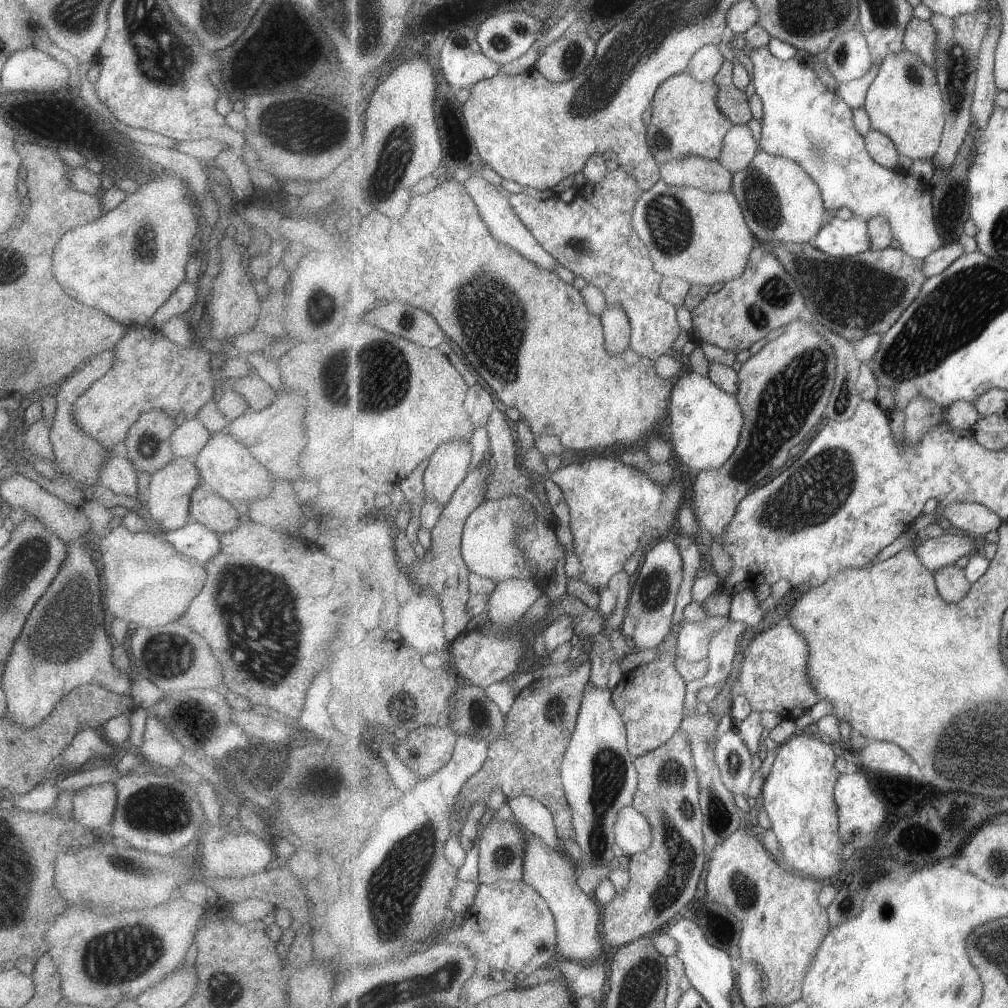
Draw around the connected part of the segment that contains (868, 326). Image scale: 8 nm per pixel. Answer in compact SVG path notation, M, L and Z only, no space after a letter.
M775 240L771 244L776 258L800 286L811 320L854 343L868 335L888 333L915 301L928 278L921 272L923 260L909 256L901 247L835 257L810 243Z

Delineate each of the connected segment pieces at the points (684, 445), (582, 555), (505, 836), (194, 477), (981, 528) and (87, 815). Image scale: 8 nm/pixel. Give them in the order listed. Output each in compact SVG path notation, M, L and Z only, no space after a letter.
M692 371L672 389L669 417L672 450L679 461L697 474L717 469L728 462L739 446L744 431L744 413L735 395L724 392L709 377Z
M593 458L580 462L564 463L563 467L550 475L551 479L563 490L565 502L569 507L569 524L573 536L574 553L580 562L580 579L591 589L601 594L607 582L620 570L624 570L627 558L642 545L641 552L653 546L659 537L669 531L677 521L677 510L681 507L683 490L678 484L654 484L642 471L630 468L613 458Z
M491 819L481 833L476 832L473 844L478 847L480 884L494 884L498 881L524 881L524 865L528 848L525 828L516 820Z
M174 458L165 467L151 473L148 491L143 497L150 518L164 531L185 527L191 521L188 516L190 495L199 484L201 480L192 460Z
M954 503L940 506L940 511L953 526L974 537L985 536L992 530L998 530L1004 524L995 512L981 504Z
M113 783L88 785L71 795L75 822L93 831L107 829L116 804L116 789Z

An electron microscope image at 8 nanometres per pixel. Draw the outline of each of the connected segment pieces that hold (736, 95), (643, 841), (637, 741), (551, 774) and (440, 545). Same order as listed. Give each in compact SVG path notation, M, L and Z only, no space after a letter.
M725 60L722 70L713 78L720 88L718 104L720 110L732 121L733 125L747 124L753 119L749 106L749 93L734 84L735 62Z
M625 807L615 824L616 845L628 857L644 852L652 844L652 829L649 820L634 807Z
M685 618L677 626L673 626L667 640L656 649L659 654L656 659L627 673L622 682L612 690L613 705L619 710L628 730L629 753L635 758L661 747L682 726L687 682L679 674L675 660L678 656L678 633L684 622Z
M585 660L568 676L547 677L534 681L515 698L506 714L507 731L495 743L490 744L487 761L465 784L457 798L452 813L452 834L459 831L459 812L467 806L467 812L477 800L487 801L491 788L499 788L506 798L531 796L547 806L554 817L560 839L575 841L572 810L562 780L562 764L573 732L576 730L582 701L591 680L591 660Z
M485 458L484 463L475 467L465 478L465 481L457 488L452 500L443 510L440 520L435 528L430 532L431 547L425 552L425 556L409 567L411 578L419 582L423 587L431 589L440 597L443 608L445 625L444 632L449 644L453 642L463 632L468 630L472 617L468 614L468 603L470 600L468 577L471 572L462 556L462 536L464 534L464 525L468 517L485 501L485 492L487 492L486 483L489 477L483 481L483 473L492 467L490 461Z

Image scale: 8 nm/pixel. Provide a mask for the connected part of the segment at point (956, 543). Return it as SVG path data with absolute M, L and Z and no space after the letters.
M944 532L937 538L926 538L914 546L914 552L933 572L952 566L961 556L976 554L971 536L957 536Z

